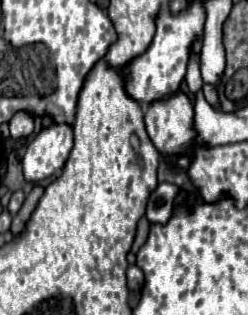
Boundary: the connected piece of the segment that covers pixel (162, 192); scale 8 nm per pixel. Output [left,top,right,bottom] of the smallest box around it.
[146,182,180,224]

